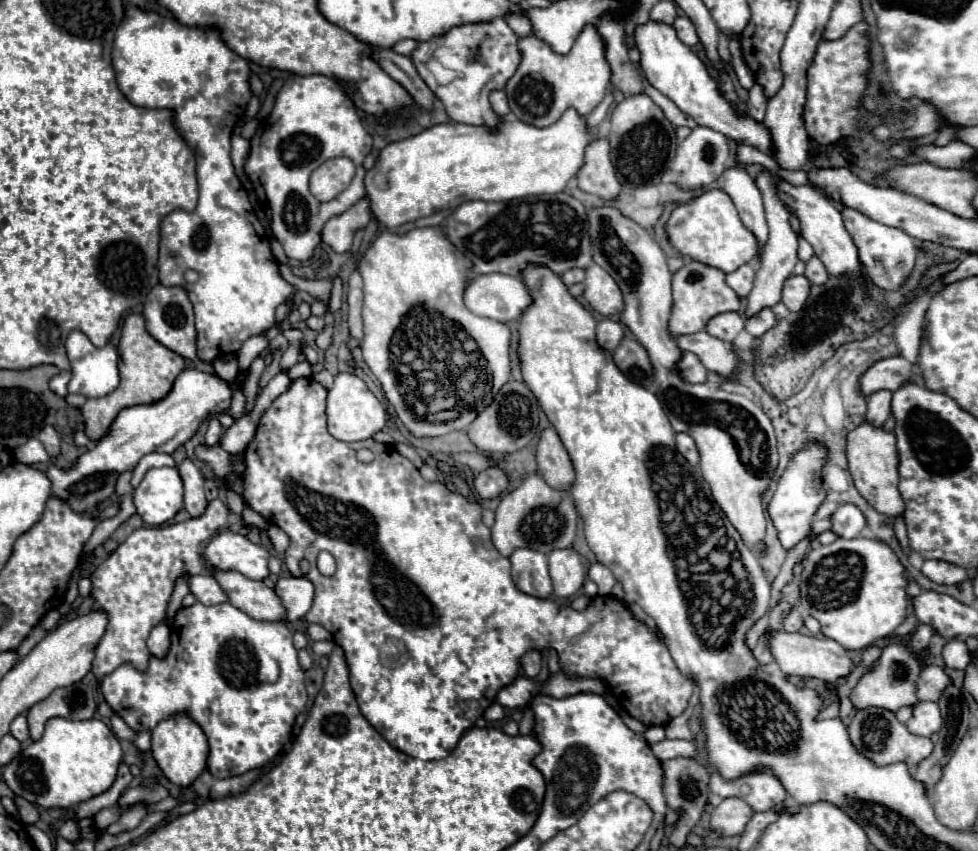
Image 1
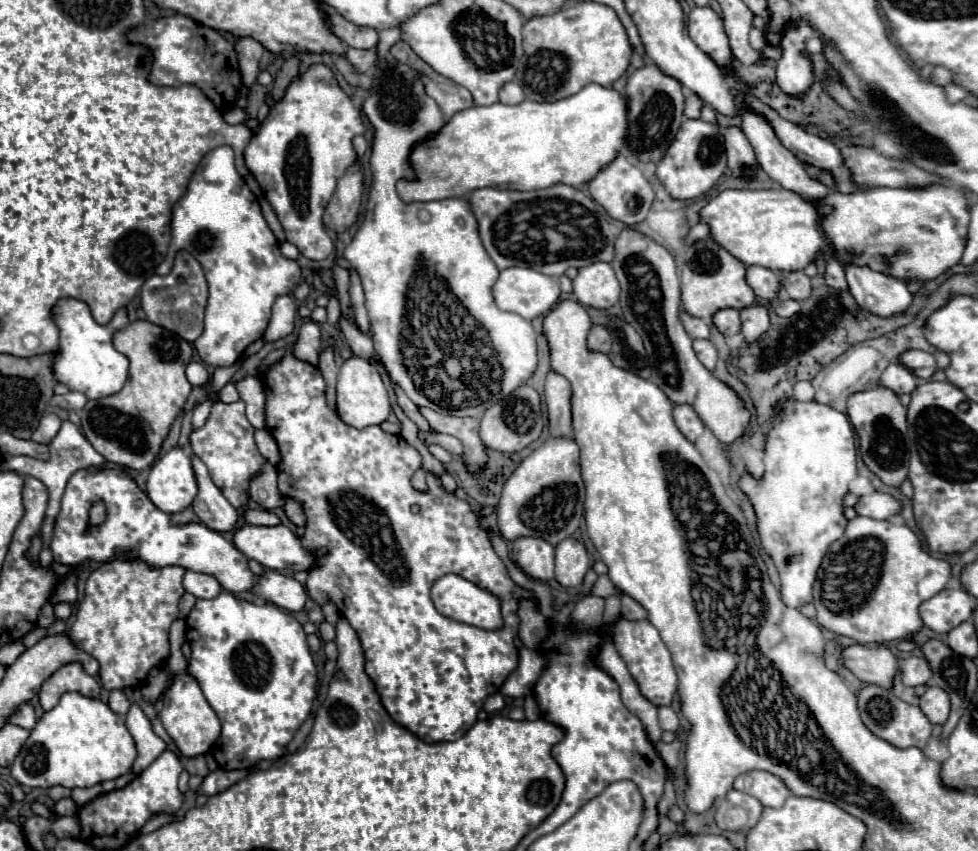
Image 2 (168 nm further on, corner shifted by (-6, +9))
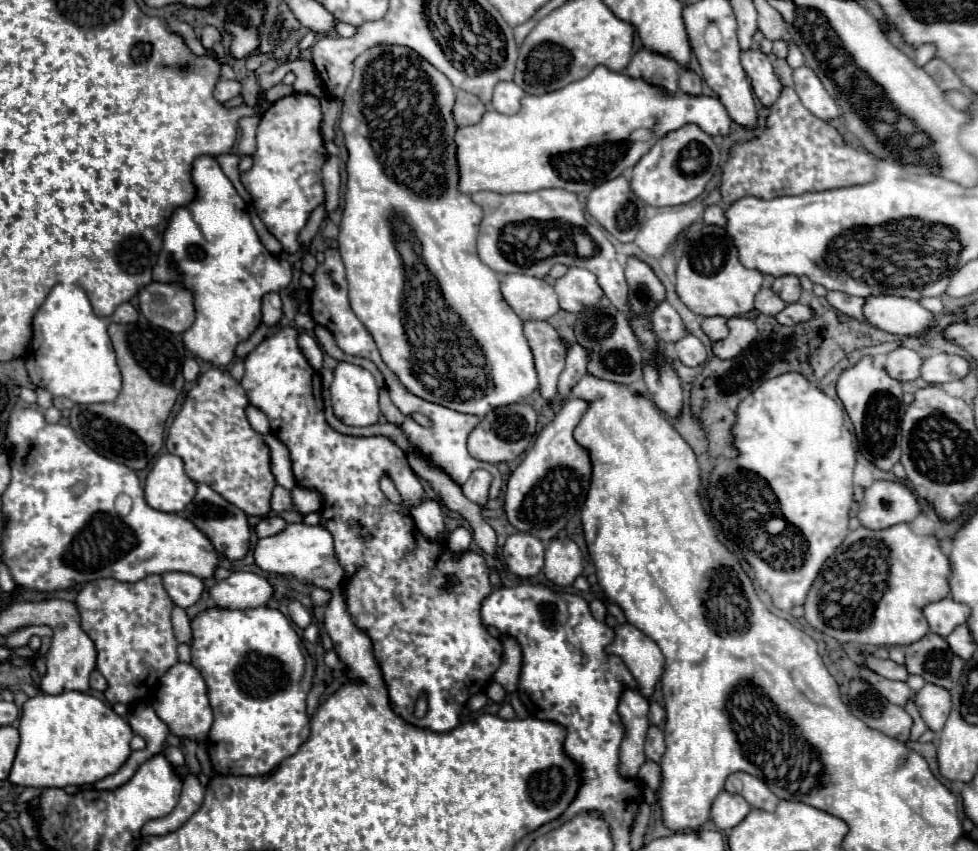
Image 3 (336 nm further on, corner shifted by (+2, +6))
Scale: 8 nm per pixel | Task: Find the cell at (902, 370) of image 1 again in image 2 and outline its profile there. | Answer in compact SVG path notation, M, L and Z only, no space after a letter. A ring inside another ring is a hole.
M905 351L899 361L905 361L905 365L909 365L909 369L913 369L921 379L929 379L937 371L935 355L927 351Z

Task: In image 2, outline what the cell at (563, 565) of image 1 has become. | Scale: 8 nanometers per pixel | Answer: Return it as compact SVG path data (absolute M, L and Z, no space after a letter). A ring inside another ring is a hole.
M565 539L555 547L555 579L563 587L579 587L589 569L585 545L577 539Z

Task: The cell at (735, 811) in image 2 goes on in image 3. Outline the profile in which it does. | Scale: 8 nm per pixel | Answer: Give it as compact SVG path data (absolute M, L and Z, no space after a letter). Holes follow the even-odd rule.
M721 792L711 806L711 820L719 830L731 830L749 812L751 812L751 806L745 802L743 796Z

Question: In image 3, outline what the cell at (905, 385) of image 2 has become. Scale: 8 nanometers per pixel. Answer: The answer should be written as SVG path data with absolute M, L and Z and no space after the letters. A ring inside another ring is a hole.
M903 346L885 356L885 370L889 372L889 376L893 376L893 380L899 382L911 382L919 378L921 364L923 364L921 354Z

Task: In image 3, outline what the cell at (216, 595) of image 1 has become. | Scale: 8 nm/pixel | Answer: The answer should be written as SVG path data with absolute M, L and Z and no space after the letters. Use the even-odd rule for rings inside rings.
M167 572L163 574L163 586L167 590L167 594L171 596L171 600L181 606L193 606L201 594L203 594L203 582L193 576L193 574L185 574L185 572Z

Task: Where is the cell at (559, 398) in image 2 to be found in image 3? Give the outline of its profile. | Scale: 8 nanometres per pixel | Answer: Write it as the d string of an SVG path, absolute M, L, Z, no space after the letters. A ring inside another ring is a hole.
M525 322L525 336L535 356L539 392L551 404L563 404L557 396L557 380L565 368L565 346L547 322Z

